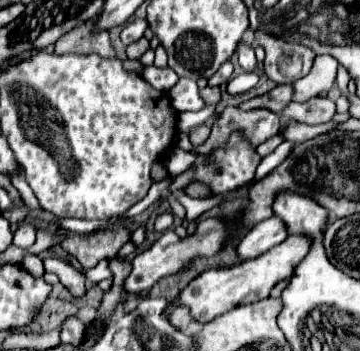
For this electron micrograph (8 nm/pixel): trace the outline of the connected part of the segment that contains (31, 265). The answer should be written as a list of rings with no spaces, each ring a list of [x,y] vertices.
[[[24,254],[22,258],[22,268],[28,270],[32,276],[42,276],[44,268],[42,268],[42,260],[36,254]]]

